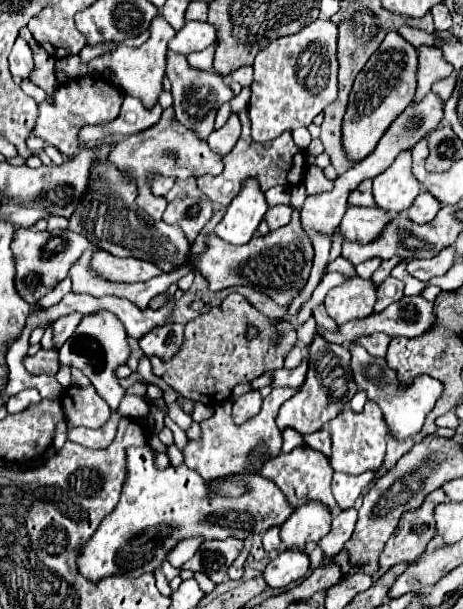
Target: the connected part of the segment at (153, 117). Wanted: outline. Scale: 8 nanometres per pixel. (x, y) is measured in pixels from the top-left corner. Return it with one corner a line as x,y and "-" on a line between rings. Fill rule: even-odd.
125,96
123,106
121,106
121,114
106,124
85,126
80,129
78,134
78,141
81,145
87,145
90,142
95,143
99,140
105,140
106,143
111,143
117,138
141,132
149,126
153,126
159,116
161,116
163,108
159,104
155,104
153,108
145,108
139,98
131,98

